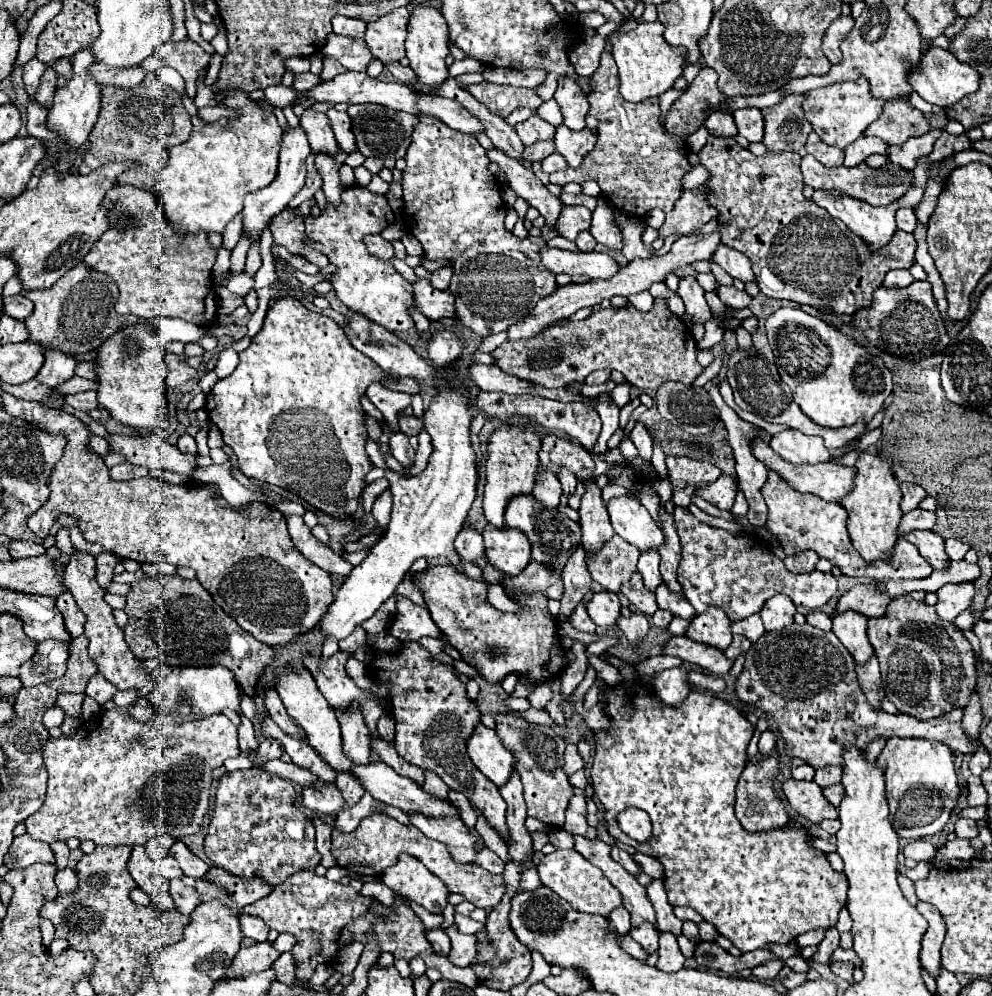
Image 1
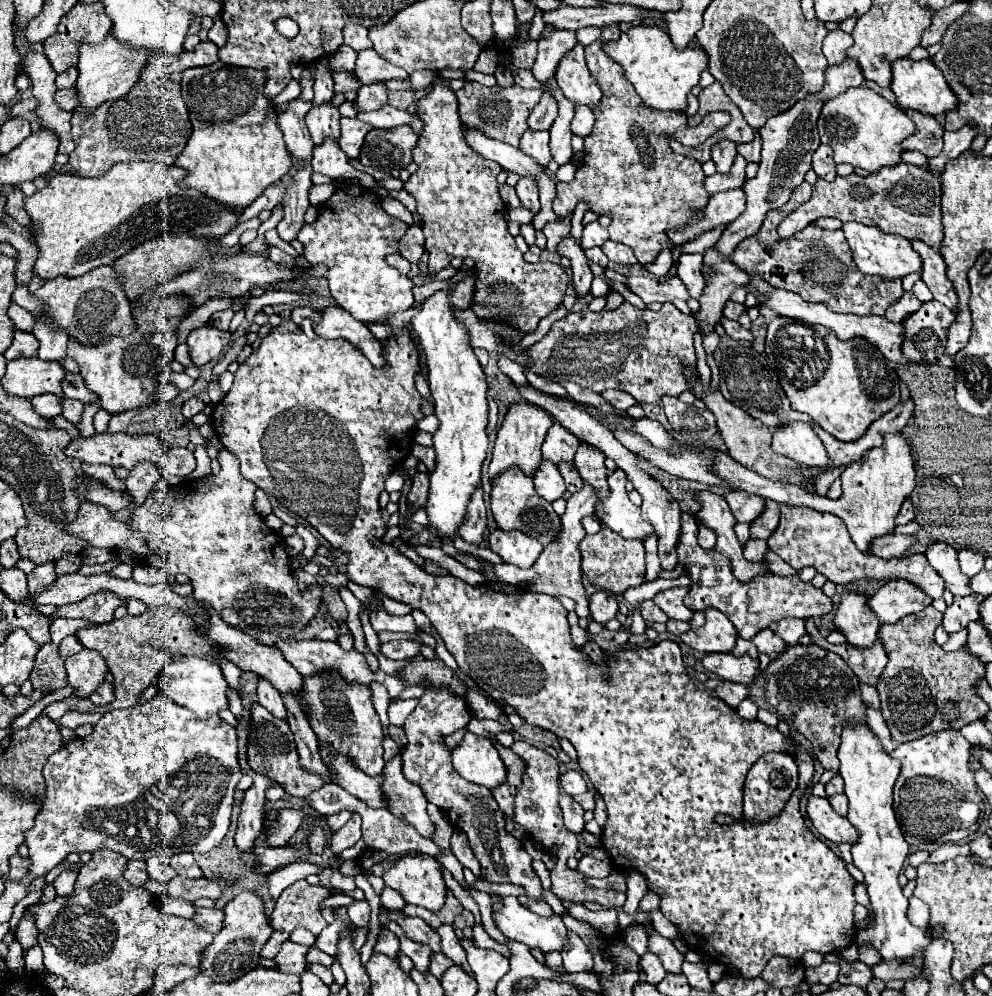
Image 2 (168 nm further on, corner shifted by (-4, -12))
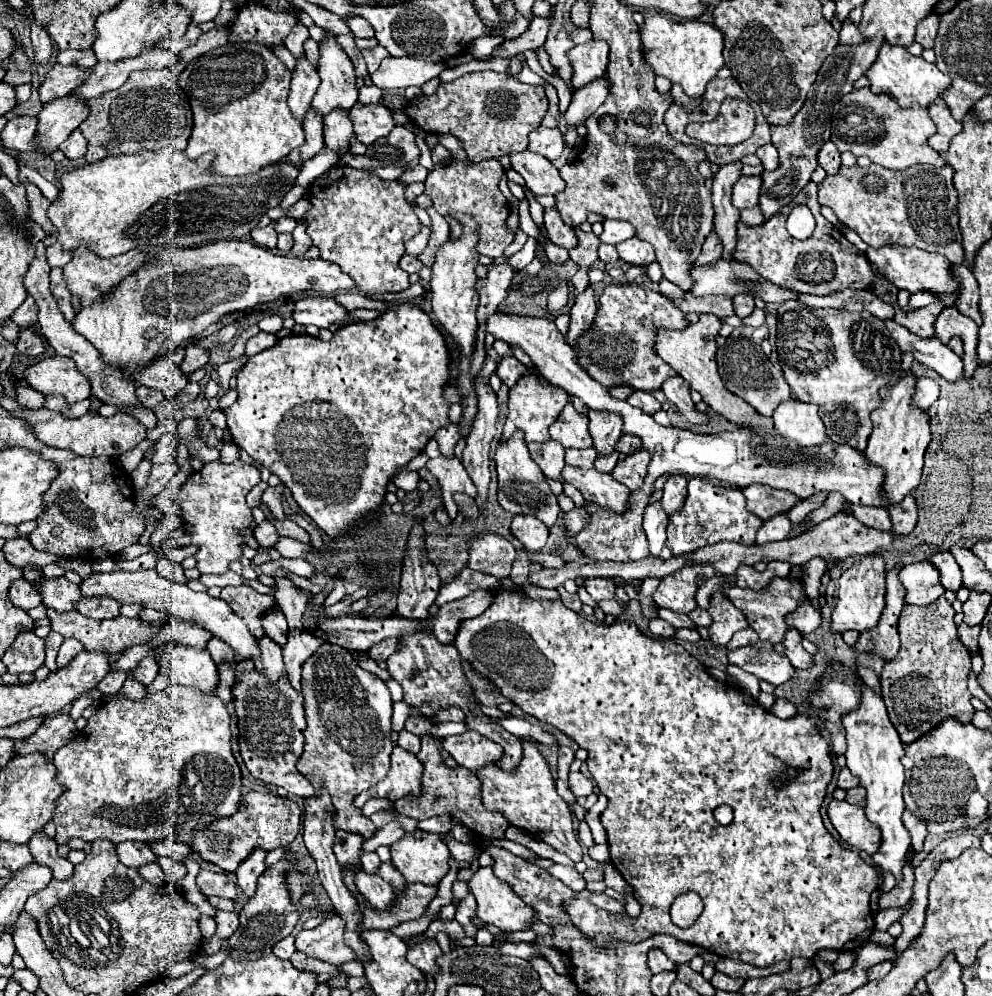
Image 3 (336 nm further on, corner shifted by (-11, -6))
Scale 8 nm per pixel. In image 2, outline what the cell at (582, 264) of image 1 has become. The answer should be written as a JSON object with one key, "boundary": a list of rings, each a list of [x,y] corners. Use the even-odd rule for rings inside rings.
{"boundary":[[[627,276],[627,288],[631,292],[635,292],[645,304],[653,304],[653,302],[673,302],[675,298],[681,298],[681,300],[687,300],[689,294],[685,290],[685,284],[673,276],[669,278],[669,282],[657,282],[653,278],[647,278],[647,276],[637,276],[637,278],[631,278]]]}

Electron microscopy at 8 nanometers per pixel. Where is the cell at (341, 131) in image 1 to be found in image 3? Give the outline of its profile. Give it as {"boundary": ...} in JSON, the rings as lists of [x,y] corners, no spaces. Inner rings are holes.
{"boundary":[[[356,102],[350,110],[350,118],[354,122],[354,132],[358,140],[364,144],[372,144],[378,138],[384,138],[396,126],[394,116],[382,104],[360,104]]]}

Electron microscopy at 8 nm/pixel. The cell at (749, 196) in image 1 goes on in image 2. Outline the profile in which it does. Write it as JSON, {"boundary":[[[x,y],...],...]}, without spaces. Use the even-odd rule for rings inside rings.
{"boundary":[[[809,182],[799,184],[785,206],[767,212],[757,236],[743,240],[735,248],[731,262],[745,272],[757,272],[775,288],[791,290],[809,302],[823,302],[833,312],[849,312],[857,316],[867,314],[883,316],[885,308],[893,304],[897,296],[901,296],[903,292],[901,280],[883,280],[881,276],[867,276],[859,272],[857,264],[853,264],[851,258],[853,254],[841,230],[827,232],[811,226],[793,234],[791,238],[781,238],[777,234],[777,226],[781,224],[781,220],[789,216],[789,212],[797,210],[803,204],[803,200],[809,200],[809,196],[811,184]]]}

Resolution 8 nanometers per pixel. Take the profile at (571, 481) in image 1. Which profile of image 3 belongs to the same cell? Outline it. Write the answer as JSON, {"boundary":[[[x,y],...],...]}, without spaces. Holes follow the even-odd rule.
{"boundary":[[[568,448],[566,450],[566,464],[576,466],[576,468],[594,468],[594,460],[596,460],[598,452],[594,448]]]}

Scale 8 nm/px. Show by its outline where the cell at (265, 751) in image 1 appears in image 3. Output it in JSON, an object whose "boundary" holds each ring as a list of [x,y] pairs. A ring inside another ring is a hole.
{"boundary":[[[254,850],[252,856],[248,860],[244,860],[238,870],[236,870],[236,876],[238,876],[238,886],[242,888],[242,892],[250,898],[256,894],[256,884],[258,884],[258,876],[266,870],[266,864],[264,864],[264,858],[266,858],[266,852],[264,850]]]}

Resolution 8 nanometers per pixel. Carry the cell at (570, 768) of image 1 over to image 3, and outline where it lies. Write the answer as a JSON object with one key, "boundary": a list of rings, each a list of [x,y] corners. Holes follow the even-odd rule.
{"boundary":[[[572,772],[570,774],[570,790],[572,790],[572,794],[576,798],[580,798],[580,796],[592,794],[594,792],[594,786],[592,786],[592,782],[582,772]]]}

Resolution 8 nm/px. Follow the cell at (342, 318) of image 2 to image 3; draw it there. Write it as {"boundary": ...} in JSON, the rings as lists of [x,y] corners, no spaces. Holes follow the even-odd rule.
{"boundary":[[[304,298],[294,304],[292,318],[296,324],[308,326],[314,324],[318,328],[328,328],[332,322],[342,322],[348,312],[334,298]]]}

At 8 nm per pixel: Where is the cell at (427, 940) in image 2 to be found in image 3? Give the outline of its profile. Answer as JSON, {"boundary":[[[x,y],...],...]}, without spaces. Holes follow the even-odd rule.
{"boundary":[[[360,870],[356,874],[356,886],[358,892],[380,910],[386,910],[392,904],[392,898],[396,898],[396,890],[388,886],[388,882],[384,882],[378,874],[366,874],[364,870]]]}

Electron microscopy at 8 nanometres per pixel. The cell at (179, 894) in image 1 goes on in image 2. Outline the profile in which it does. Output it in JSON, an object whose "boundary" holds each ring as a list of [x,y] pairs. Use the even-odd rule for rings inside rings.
{"boundary":[[[195,908],[193,914],[193,922],[197,926],[201,926],[203,930],[217,934],[221,930],[221,920],[223,920],[223,912],[215,910],[215,908]]]}

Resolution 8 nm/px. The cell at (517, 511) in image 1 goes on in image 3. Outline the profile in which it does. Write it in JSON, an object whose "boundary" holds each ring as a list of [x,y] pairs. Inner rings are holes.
{"boundary":[[[516,430],[508,440],[500,442],[496,448],[496,470],[498,470],[498,502],[504,510],[512,514],[534,514],[546,526],[552,526],[560,514],[556,496],[552,494],[546,476],[538,464],[530,458],[528,446],[524,442],[524,432]]]}

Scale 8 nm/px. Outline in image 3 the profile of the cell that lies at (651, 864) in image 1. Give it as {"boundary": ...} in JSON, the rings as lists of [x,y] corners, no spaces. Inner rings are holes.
{"boundary":[[[652,950],[648,954],[648,968],[652,970],[652,974],[660,974],[660,972],[676,972],[676,964],[672,960],[666,958],[664,952],[660,950]]]}

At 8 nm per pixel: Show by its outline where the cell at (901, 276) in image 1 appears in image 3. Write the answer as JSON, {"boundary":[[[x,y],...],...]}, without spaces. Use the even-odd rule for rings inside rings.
{"boundary":[[[936,302],[936,304],[930,304],[926,308],[914,310],[914,312],[896,310],[894,322],[908,328],[912,334],[916,334],[920,338],[934,338],[934,322],[936,322],[942,308],[944,306],[940,306],[940,302]]]}

